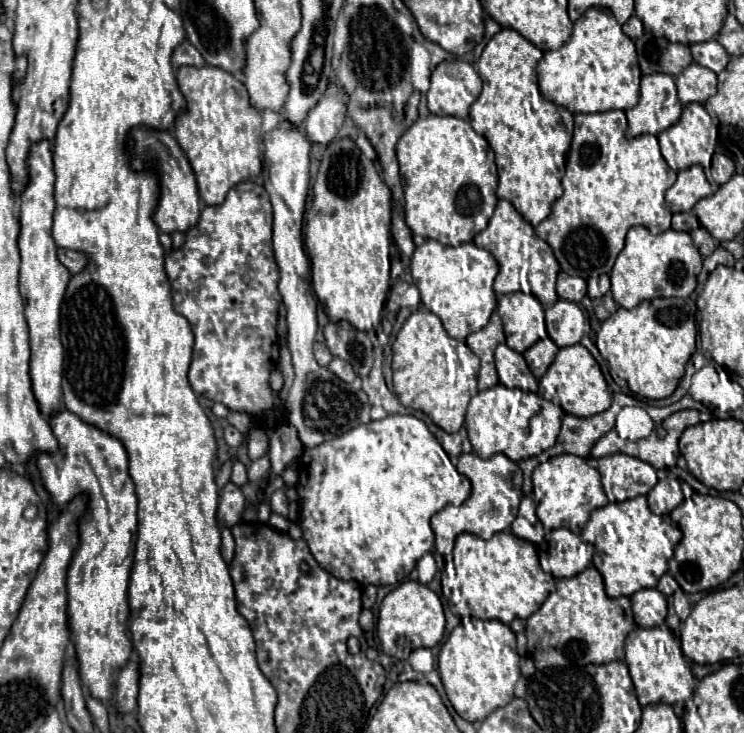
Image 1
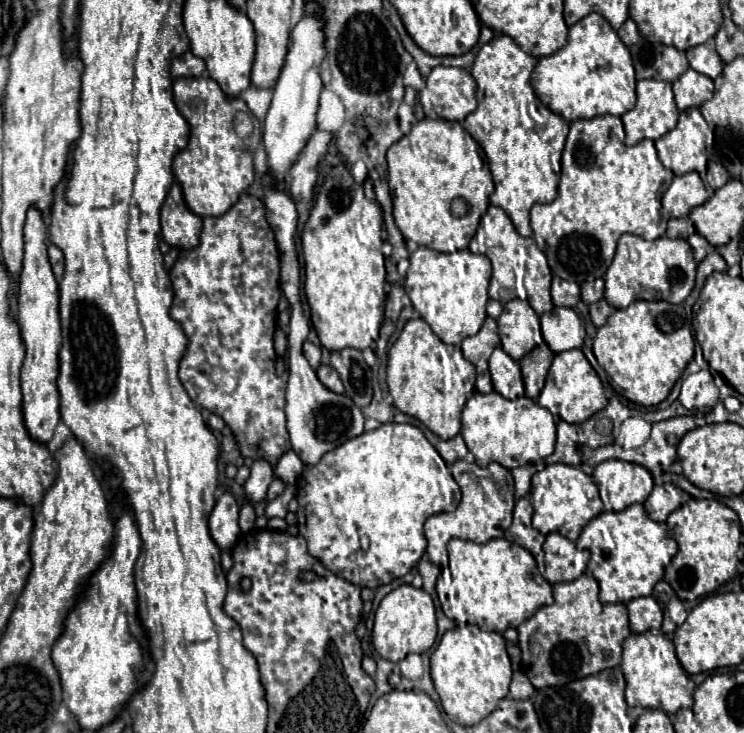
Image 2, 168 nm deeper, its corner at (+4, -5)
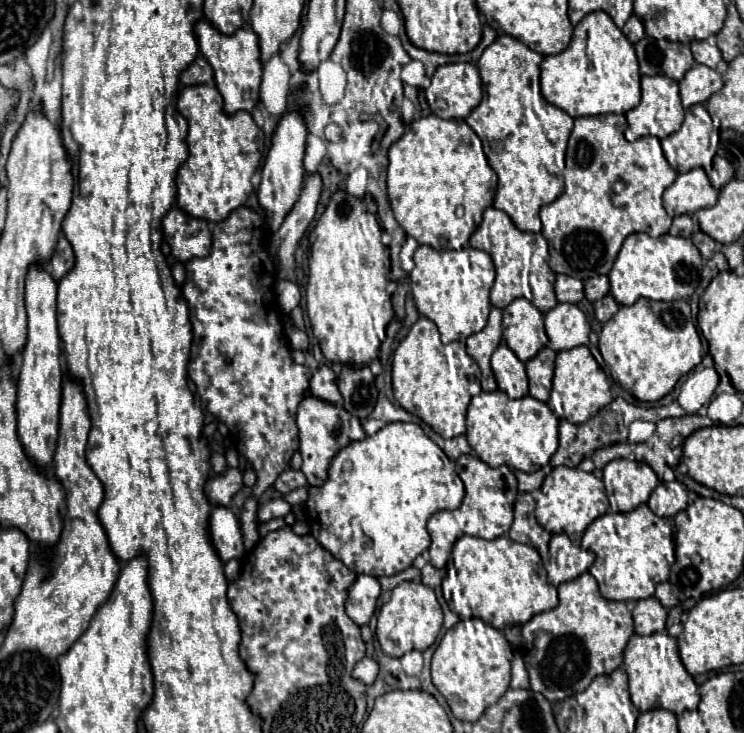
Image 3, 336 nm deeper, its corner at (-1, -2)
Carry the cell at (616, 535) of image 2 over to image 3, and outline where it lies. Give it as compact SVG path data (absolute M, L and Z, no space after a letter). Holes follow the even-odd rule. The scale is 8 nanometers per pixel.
M646 504L634 508L632 512L608 512L600 516L584 532L582 548L592 550L596 556L589 572L596 578L599 591L606 600L642 600L654 596L656 584L668 580L670 566L674 564L674 550L676 550L672 526L664 518L656 516Z

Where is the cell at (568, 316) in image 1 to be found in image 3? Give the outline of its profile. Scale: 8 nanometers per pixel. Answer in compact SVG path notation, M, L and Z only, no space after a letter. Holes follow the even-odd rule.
M558 304L544 314L546 334L550 338L550 348L560 352L588 344L590 326L584 314L574 304Z

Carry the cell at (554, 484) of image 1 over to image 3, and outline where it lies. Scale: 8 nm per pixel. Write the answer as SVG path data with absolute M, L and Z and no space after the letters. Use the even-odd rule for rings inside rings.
M558 466L544 478L540 486L538 506L536 506L538 524L552 534L558 534L558 532L568 534L572 542L580 542L586 526L606 512L608 512L608 498L604 492L604 482L596 478L592 472Z

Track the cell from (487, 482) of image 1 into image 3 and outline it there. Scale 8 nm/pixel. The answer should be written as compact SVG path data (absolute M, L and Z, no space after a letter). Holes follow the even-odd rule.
M460 456L456 460L456 472L466 486L466 496L456 510L440 510L428 520L428 532L432 536L430 544L430 564L438 569L444 568L450 558L454 542L464 536L480 536L484 540L494 540L508 534L512 526L512 508L518 496L516 476L508 466L492 468L474 456Z

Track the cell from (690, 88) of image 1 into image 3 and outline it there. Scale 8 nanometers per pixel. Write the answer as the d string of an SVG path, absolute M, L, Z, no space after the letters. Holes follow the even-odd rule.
M696 64L680 80L682 106L690 108L694 104L704 104L720 88L722 88L722 76L708 66Z

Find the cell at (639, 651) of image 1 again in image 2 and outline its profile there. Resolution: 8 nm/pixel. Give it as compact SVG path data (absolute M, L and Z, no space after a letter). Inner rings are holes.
M639 633L629 635L623 641L623 659L621 671L627 681L625 701L629 707L663 707L665 713L677 713L679 709L693 707L693 681L685 675L677 655L675 645L663 633Z

